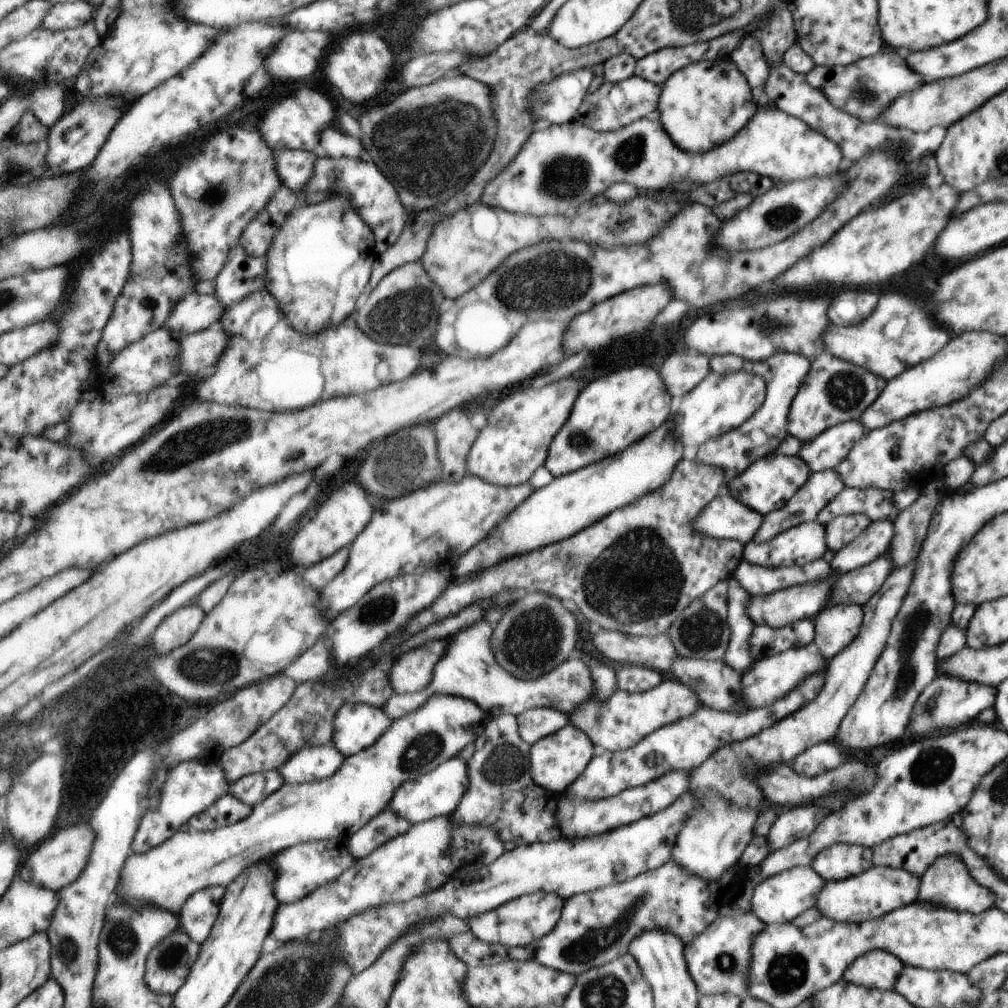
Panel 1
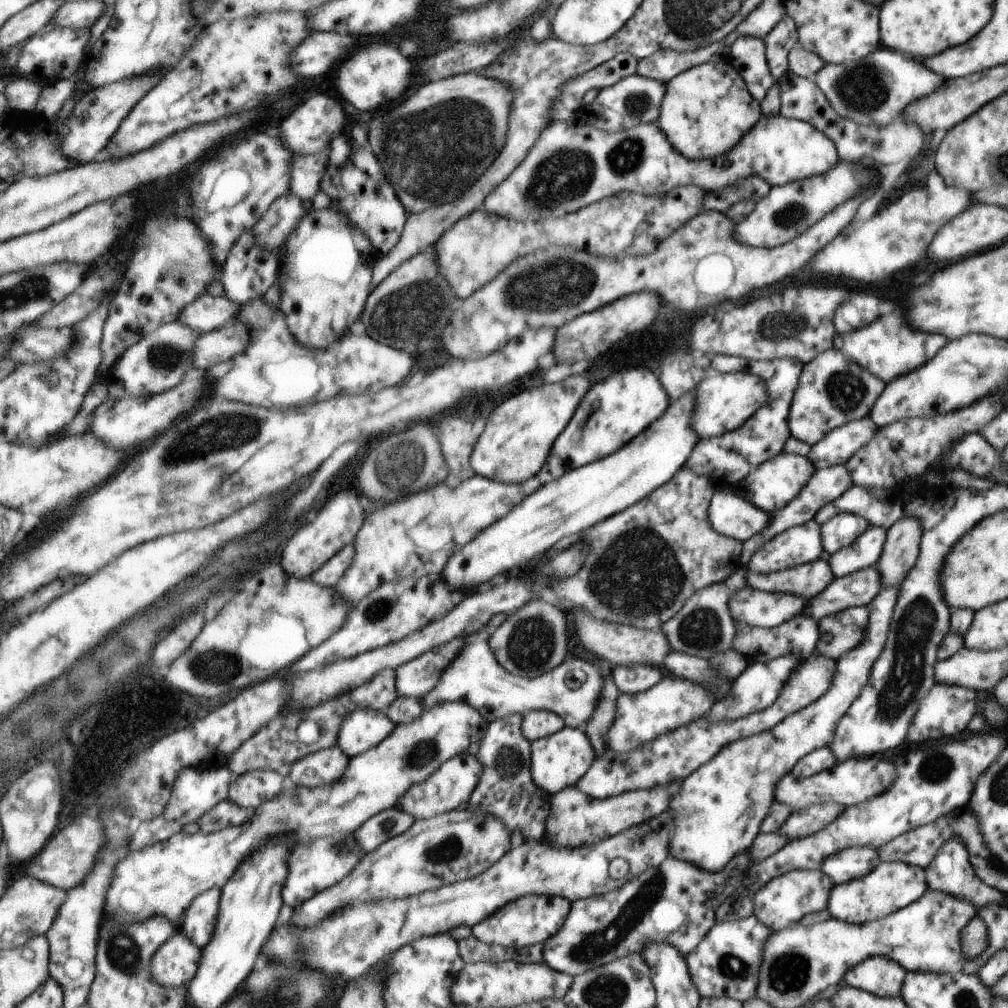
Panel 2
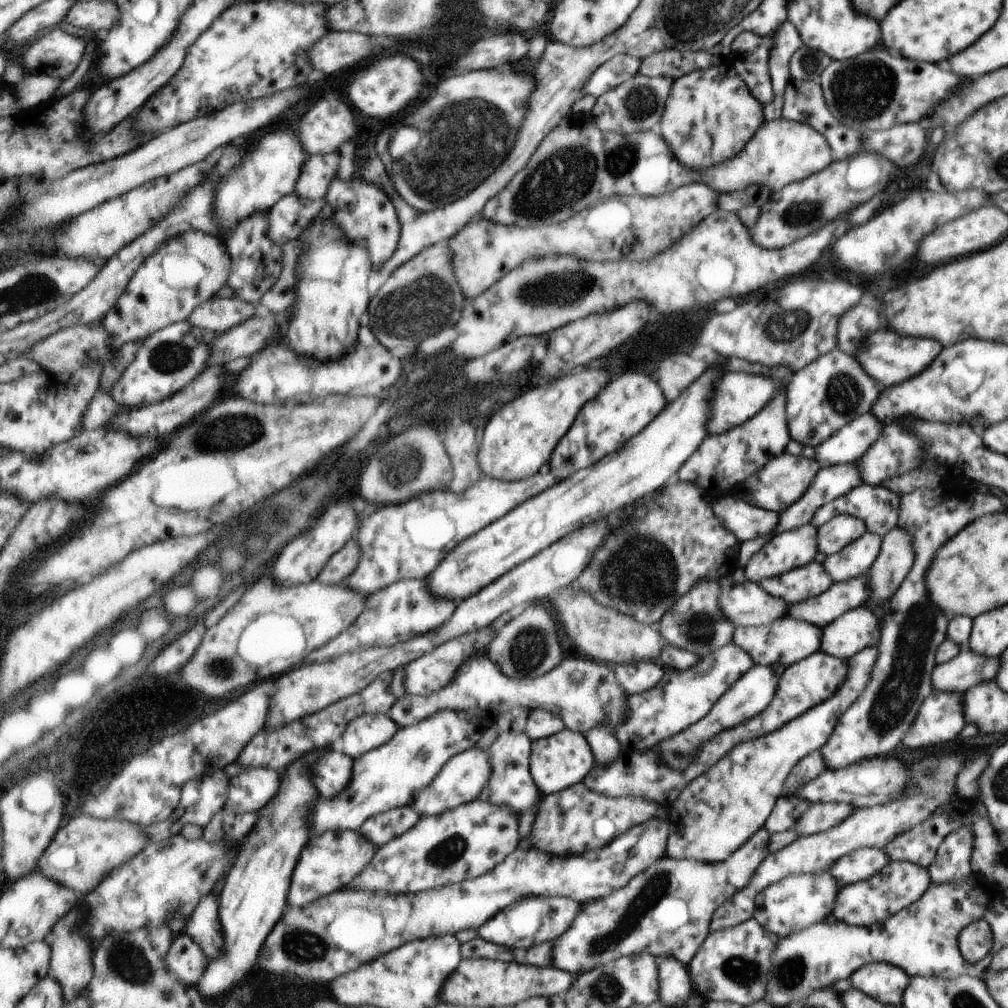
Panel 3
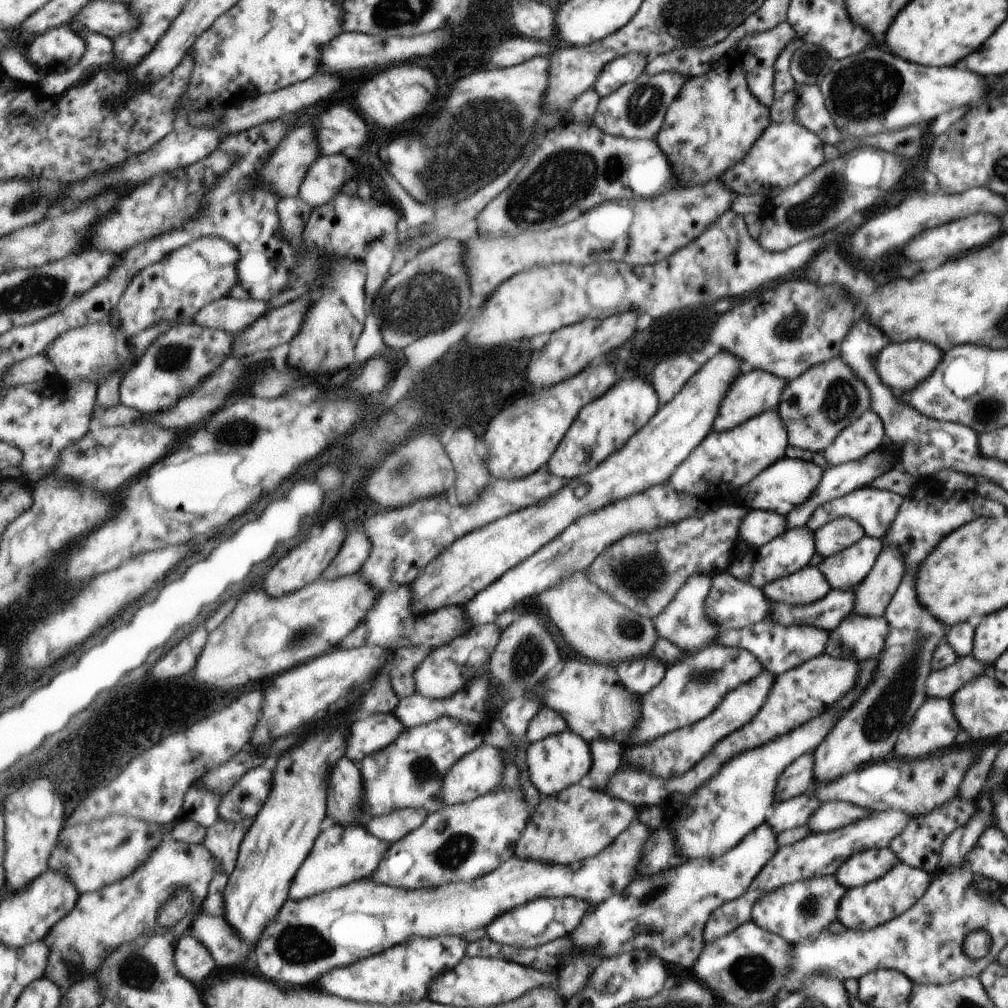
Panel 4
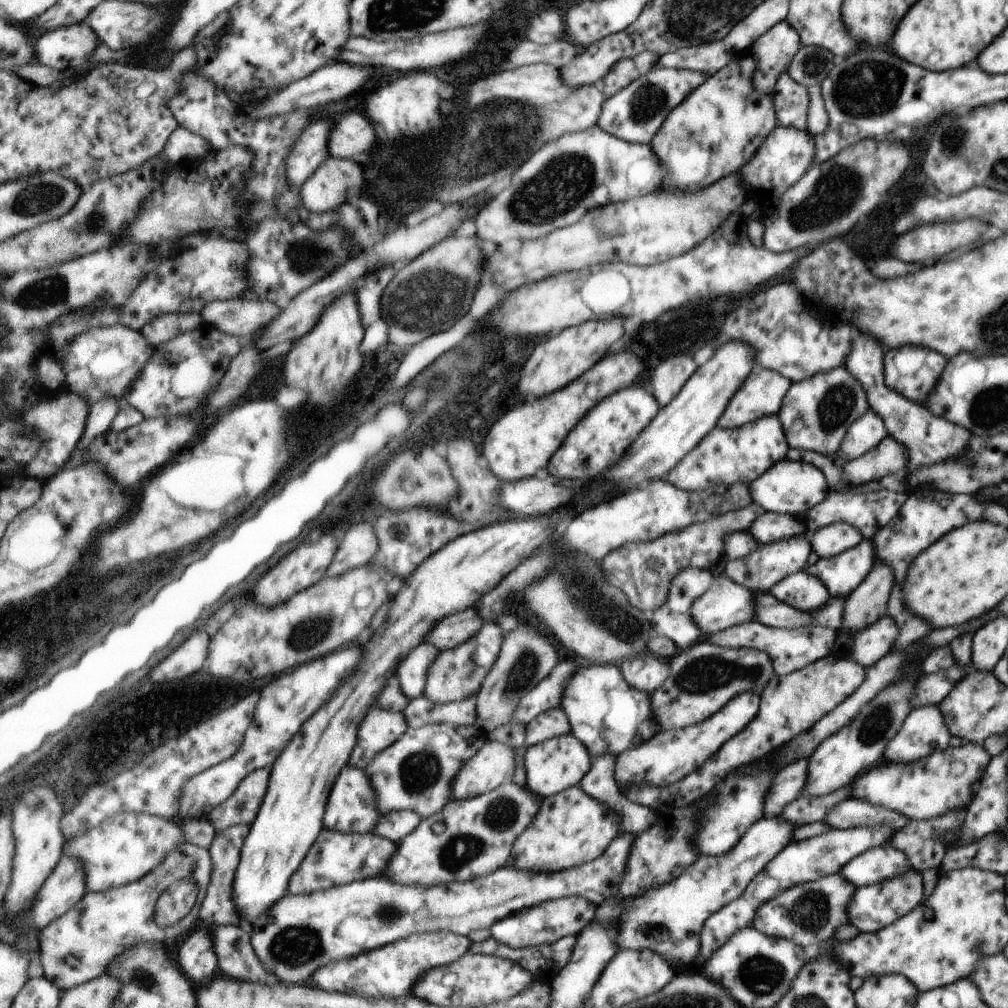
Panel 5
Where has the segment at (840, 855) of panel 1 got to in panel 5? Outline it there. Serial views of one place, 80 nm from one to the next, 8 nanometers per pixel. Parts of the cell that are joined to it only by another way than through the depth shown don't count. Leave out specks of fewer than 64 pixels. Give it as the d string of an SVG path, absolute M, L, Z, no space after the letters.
M883 846L870 848L842 866L843 875L856 888L895 878L913 870L903 851Z

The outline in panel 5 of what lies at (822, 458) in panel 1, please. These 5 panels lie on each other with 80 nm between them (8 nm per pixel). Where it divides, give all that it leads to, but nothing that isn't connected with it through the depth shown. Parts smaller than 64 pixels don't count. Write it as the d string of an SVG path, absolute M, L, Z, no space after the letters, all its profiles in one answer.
M869 408L862 414L850 428L846 430L843 437L839 458L845 462L861 457L862 454L874 449L889 436L883 418L875 414Z

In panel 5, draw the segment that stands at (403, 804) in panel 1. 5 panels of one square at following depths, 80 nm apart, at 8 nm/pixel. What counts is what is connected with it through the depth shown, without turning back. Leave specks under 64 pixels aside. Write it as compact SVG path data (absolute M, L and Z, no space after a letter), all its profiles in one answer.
M488 740L459 771L454 780L454 799L475 798L512 780L518 767L515 750L509 743Z

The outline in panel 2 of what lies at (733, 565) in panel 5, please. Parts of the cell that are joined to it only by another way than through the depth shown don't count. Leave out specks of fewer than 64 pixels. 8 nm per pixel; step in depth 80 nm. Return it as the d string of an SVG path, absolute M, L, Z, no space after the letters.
M811 519L775 535L745 565L753 572L768 574L816 561L821 551L821 526Z

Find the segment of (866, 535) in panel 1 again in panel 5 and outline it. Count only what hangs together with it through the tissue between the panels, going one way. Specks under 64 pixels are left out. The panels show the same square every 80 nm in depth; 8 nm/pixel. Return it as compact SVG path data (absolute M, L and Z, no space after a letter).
M862 539L853 549L834 557L817 559L803 570L817 576L831 597L847 597L865 580L874 566L875 550L869 540Z

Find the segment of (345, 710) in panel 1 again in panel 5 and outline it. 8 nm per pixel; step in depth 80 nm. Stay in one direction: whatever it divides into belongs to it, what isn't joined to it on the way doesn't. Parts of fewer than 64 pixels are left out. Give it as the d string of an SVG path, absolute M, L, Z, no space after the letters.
M374 707L365 717L359 729L358 744L351 756L351 765L364 771L391 745L394 745L408 730L410 725L399 711Z

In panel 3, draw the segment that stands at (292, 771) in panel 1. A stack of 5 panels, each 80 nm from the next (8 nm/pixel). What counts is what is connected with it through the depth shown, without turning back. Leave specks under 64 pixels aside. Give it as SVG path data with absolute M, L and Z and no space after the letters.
M327 750L312 767L315 784L325 798L335 798L351 784L354 776L354 758L339 751Z

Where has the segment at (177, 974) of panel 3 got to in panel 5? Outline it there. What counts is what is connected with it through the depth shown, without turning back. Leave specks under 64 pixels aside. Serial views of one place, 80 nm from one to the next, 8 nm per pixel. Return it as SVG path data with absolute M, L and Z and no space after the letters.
M201 924L185 942L182 940L178 962L193 982L203 982L215 976L215 970L219 970L218 954L211 938L210 930Z

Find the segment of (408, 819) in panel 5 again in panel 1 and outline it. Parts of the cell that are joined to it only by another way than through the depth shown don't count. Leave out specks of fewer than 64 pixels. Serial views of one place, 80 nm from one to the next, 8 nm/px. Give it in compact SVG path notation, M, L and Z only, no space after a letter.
M388 808L371 823L363 826L363 829L360 829L353 837L346 840L345 847L351 850L351 856L355 860L361 860L373 854L381 846L385 846L387 842L391 842L393 838L406 834L411 828L411 822L393 814L393 810Z

